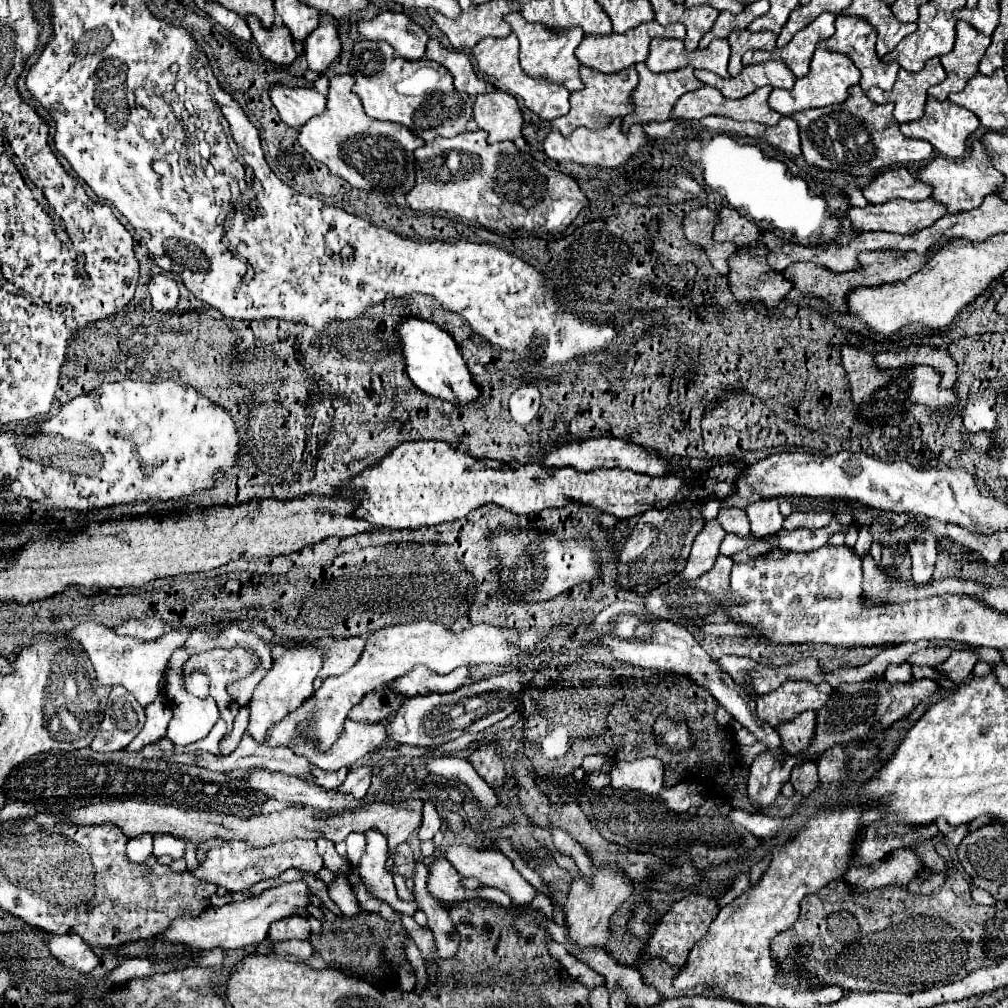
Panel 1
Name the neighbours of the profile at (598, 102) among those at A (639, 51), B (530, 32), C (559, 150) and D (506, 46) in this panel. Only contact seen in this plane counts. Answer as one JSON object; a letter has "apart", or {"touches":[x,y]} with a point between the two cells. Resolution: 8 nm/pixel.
{"A":{"touches":[606,72]},"B":{"touches":[581,79]},"C":{"touches":[585,127]},"D":{"touches":[567,112]}}

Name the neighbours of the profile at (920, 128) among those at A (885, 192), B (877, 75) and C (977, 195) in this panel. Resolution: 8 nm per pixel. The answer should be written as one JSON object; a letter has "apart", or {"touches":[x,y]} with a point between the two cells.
{"A":"apart","B":"apart","C":{"touches":[955,158]}}

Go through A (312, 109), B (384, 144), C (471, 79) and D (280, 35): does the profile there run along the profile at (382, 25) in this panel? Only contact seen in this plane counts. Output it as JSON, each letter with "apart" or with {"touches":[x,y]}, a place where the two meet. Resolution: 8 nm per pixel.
{"A":"apart","B":"apart","C":{"touches":[425,47]},"D":"apart"}

